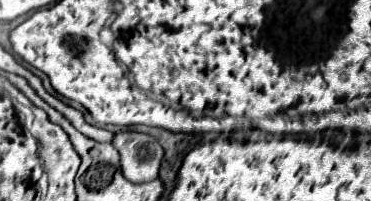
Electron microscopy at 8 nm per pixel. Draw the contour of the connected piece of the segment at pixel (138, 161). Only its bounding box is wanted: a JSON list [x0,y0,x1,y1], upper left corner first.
[113,131,163,183]

